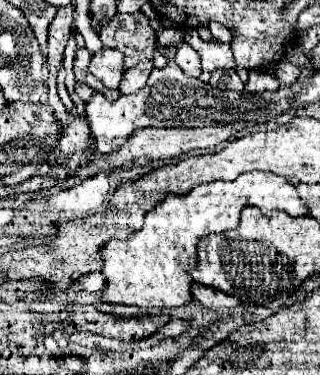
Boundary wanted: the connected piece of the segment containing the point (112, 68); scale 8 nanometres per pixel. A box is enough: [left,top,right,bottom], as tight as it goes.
[90,50,124,90]

